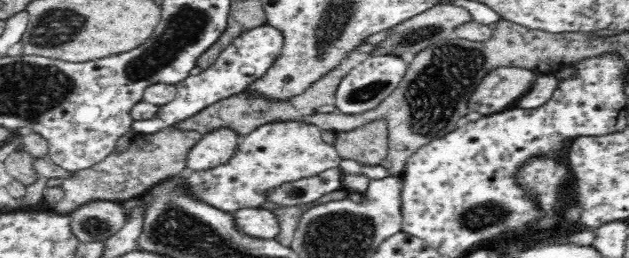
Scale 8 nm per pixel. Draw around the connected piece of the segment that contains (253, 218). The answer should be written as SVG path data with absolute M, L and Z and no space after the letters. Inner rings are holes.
M244 208L235 212L236 226L240 232L261 237L262 239L275 239L278 235L278 221L271 210L257 208Z

